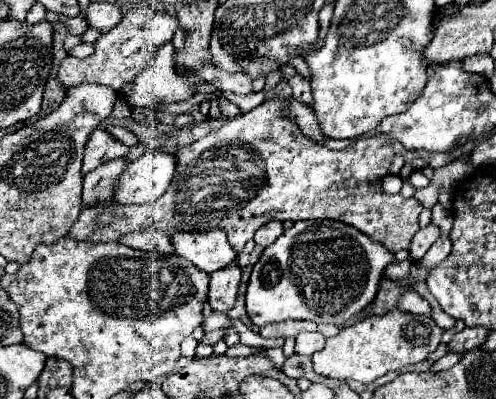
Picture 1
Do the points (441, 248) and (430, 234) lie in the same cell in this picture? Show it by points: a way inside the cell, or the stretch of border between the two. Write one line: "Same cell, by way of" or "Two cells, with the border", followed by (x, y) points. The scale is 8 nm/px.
Two cells, with the border (419, 262), (420, 258), (423, 258), (425, 253), (431, 248), (431, 245), (442, 236)

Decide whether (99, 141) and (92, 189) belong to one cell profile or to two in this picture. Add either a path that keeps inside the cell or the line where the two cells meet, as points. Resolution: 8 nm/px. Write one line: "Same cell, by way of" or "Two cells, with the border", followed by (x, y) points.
Two cells, with the border (84, 174), (98, 169), (99, 165), (103, 165), (107, 161), (120, 159), (121, 157), (126, 158)

